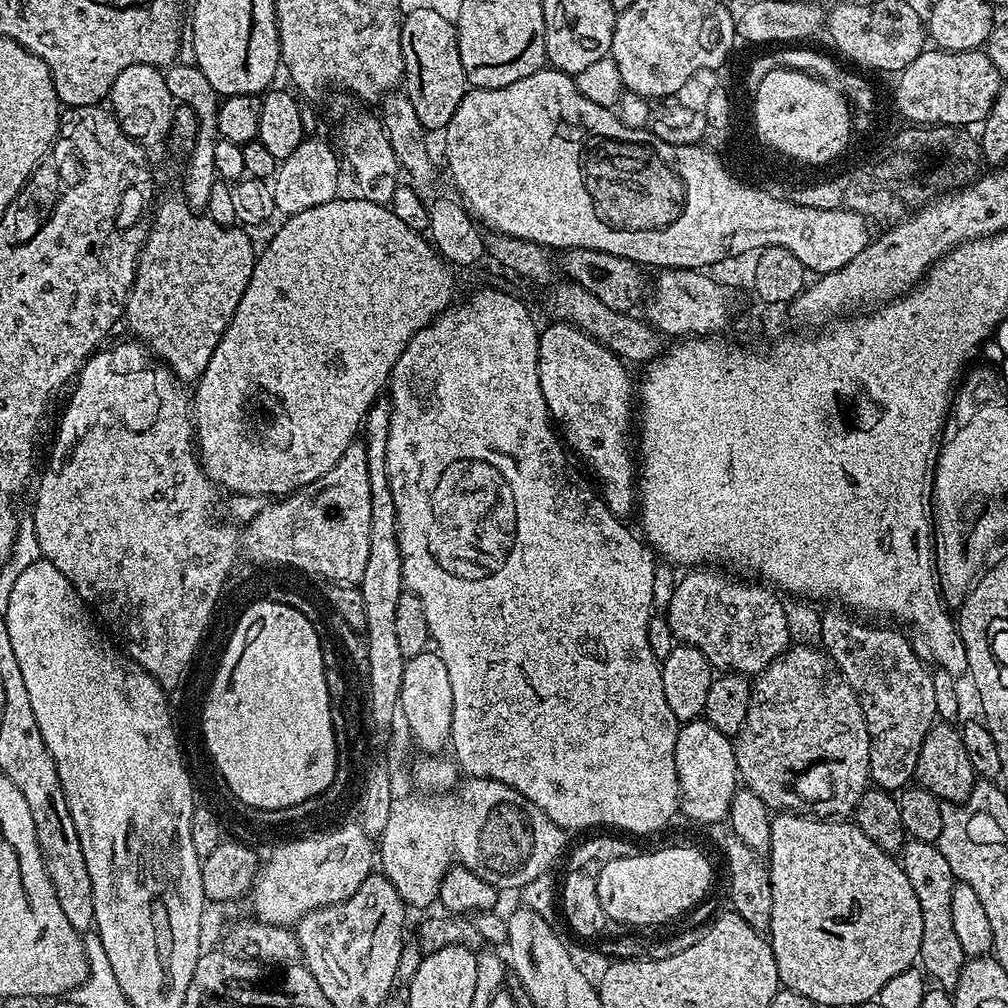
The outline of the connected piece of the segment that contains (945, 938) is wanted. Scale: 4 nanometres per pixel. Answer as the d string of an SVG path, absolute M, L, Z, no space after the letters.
M909 839L902 848L902 863L906 878L910 878L910 886L914 886L918 907L922 909L919 963L931 979L932 976L936 979L933 981L939 987L954 990L960 981L966 957L962 945L958 943L958 933L954 931L954 917L950 911L950 898L954 898L954 886L957 883L950 870L950 862L946 862L936 844Z

